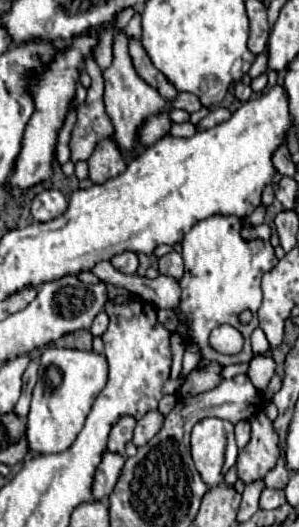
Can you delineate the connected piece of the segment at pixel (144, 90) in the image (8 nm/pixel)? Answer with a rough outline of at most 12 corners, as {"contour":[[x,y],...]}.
{"contour":[[127,34],[103,70],[105,108],[121,150],[167,100],[133,72]]}

